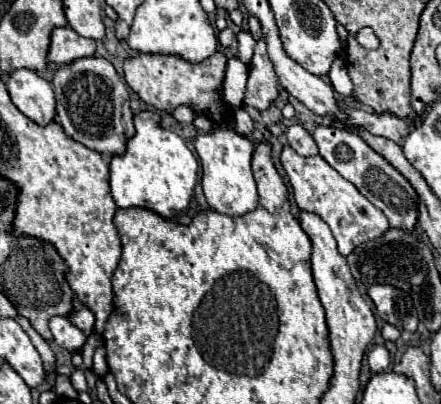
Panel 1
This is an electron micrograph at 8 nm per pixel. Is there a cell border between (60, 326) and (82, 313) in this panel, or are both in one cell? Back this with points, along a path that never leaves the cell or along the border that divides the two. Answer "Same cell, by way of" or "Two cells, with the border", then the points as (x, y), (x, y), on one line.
Two cells, with the border (66, 315), (66, 317), (69, 318), (69, 320), (75, 326), (78, 326), (84, 332), (84, 335), (87, 339)

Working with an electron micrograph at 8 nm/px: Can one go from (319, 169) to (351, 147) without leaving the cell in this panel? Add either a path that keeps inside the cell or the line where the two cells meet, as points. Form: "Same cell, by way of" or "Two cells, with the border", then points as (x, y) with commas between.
Two cells, with the border (318, 155), (331, 168), (337, 170), (345, 180), (349, 180), (373, 206), (382, 210), (388, 219)

